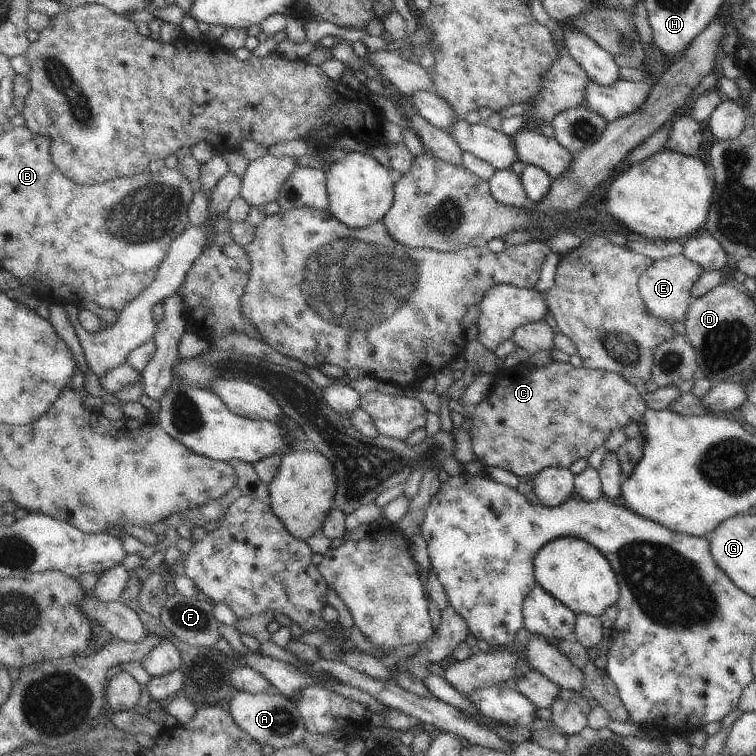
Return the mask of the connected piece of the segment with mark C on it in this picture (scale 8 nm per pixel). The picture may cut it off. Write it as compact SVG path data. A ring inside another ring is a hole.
M553 362L549 366L537 367L534 364L526 364L515 366L509 369L502 368L498 375L495 376L493 389L490 396L486 400L482 400L478 406L475 406L474 413L471 416L472 426L469 435L471 436L471 443L473 446L474 454L477 460L484 466L499 466L500 469L513 473L518 476L533 476L533 478L550 467L558 467L561 469L569 469L574 462L580 459L587 460L587 458L606 442L606 438L616 432L616 430L623 431L630 422L638 422L642 415L645 413L646 402L642 398L643 391L641 388L630 384L628 380L624 380L620 374L604 369L589 369L584 365L580 368L574 367L570 363Z

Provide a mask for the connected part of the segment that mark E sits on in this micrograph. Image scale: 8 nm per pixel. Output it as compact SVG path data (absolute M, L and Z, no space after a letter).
M683 254L655 260L652 266L649 266L648 270L640 276L638 283L639 293L643 297L648 312L670 324L680 322L680 320L684 321L686 312L692 303L690 292L696 282L702 278L704 271L700 264L688 260Z

